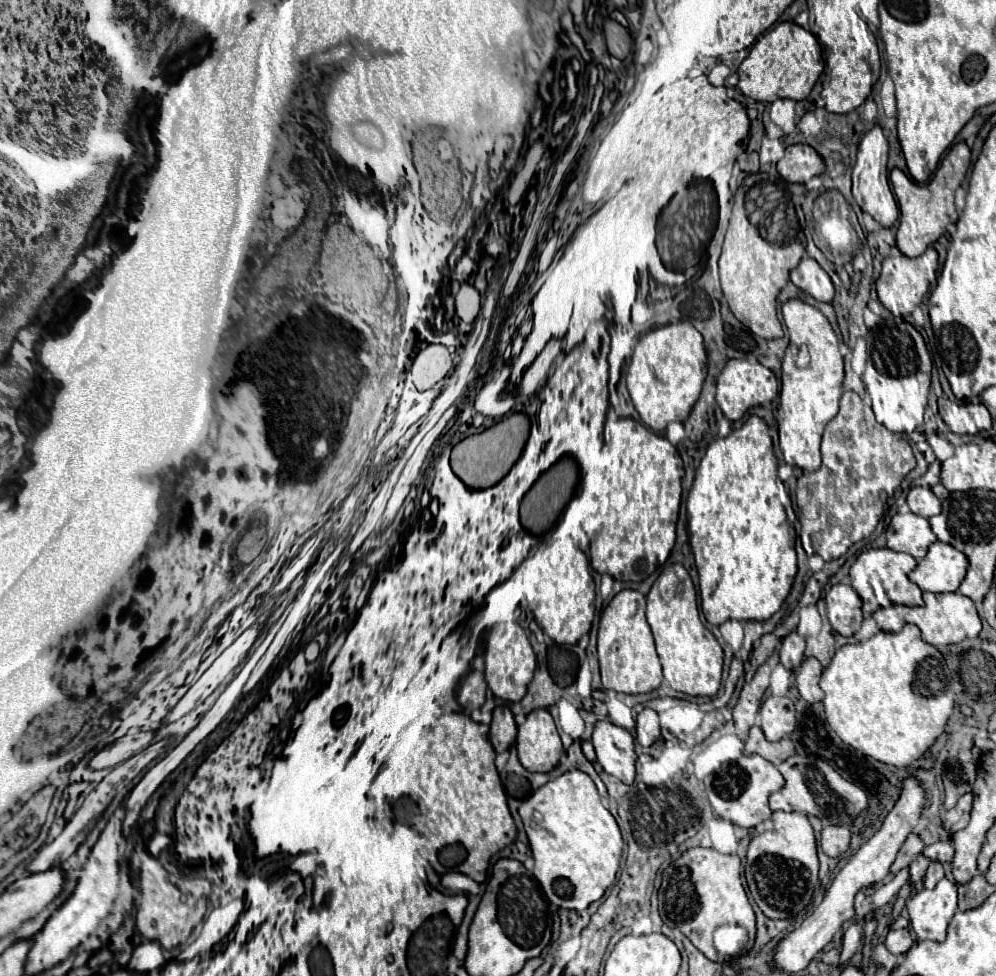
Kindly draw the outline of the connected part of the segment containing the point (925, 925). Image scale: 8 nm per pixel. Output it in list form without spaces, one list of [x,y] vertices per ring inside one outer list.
[[[942,878],[934,890],[920,890],[906,902],[910,926],[918,940],[944,942],[946,928],[956,912],[956,884]]]

